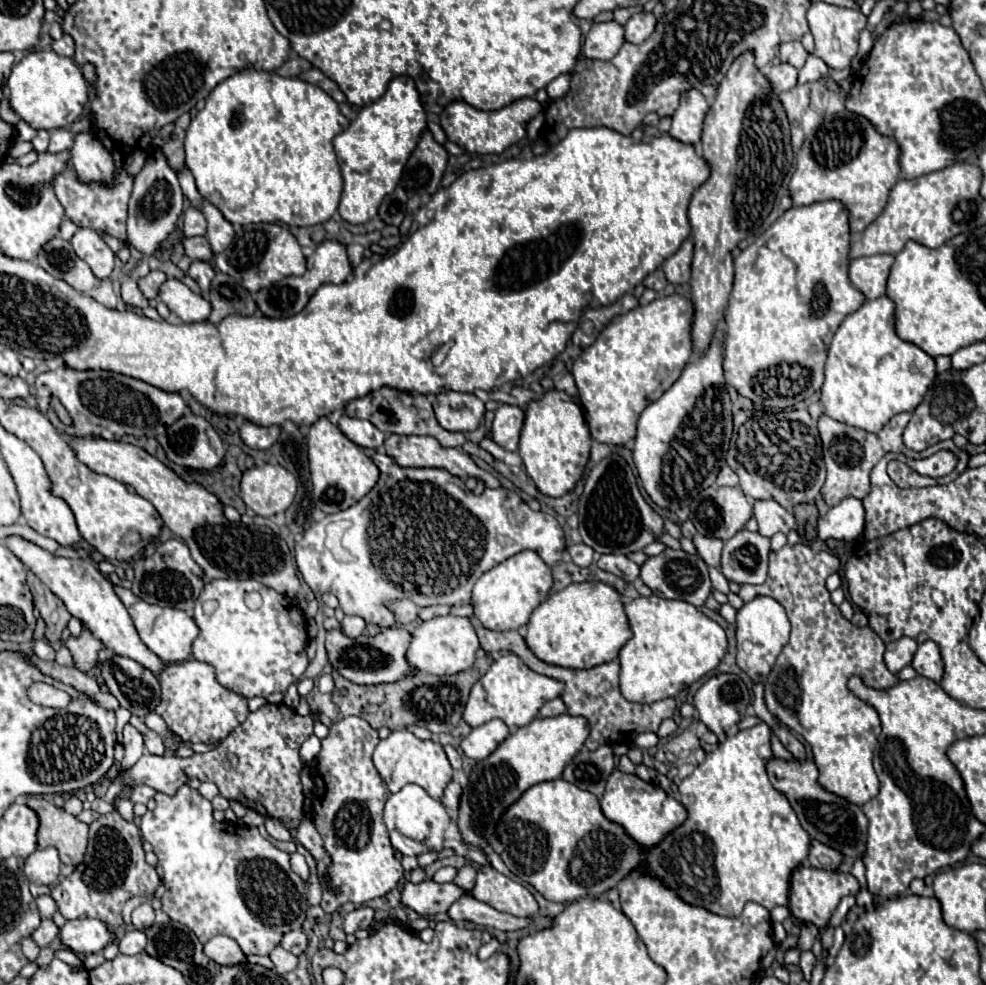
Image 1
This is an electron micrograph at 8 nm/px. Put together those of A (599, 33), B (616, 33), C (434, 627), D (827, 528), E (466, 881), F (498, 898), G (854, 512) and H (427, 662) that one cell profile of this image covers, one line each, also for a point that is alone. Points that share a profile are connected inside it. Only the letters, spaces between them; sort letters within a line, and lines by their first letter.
A B
C H
D G
E
F

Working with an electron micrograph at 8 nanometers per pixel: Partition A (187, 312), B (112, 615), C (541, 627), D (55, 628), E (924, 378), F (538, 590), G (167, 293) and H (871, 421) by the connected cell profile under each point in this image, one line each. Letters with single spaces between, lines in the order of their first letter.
A G
B
C
D
E H
F

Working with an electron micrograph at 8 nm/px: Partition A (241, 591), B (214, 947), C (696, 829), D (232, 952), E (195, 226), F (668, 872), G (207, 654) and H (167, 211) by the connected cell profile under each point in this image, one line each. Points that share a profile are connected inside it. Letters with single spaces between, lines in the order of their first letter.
A G
B D
C F
E
H

